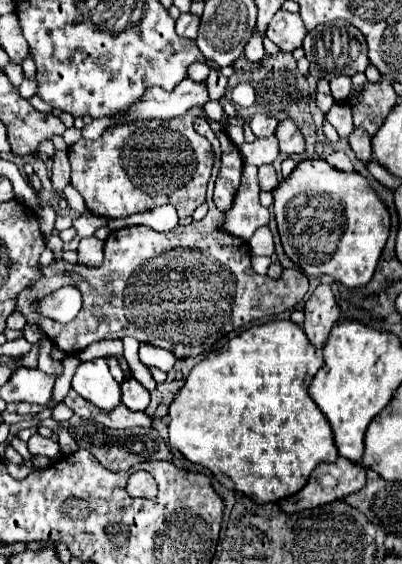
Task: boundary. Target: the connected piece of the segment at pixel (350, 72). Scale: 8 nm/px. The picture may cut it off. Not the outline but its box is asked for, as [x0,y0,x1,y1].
[304,20,370,80]

